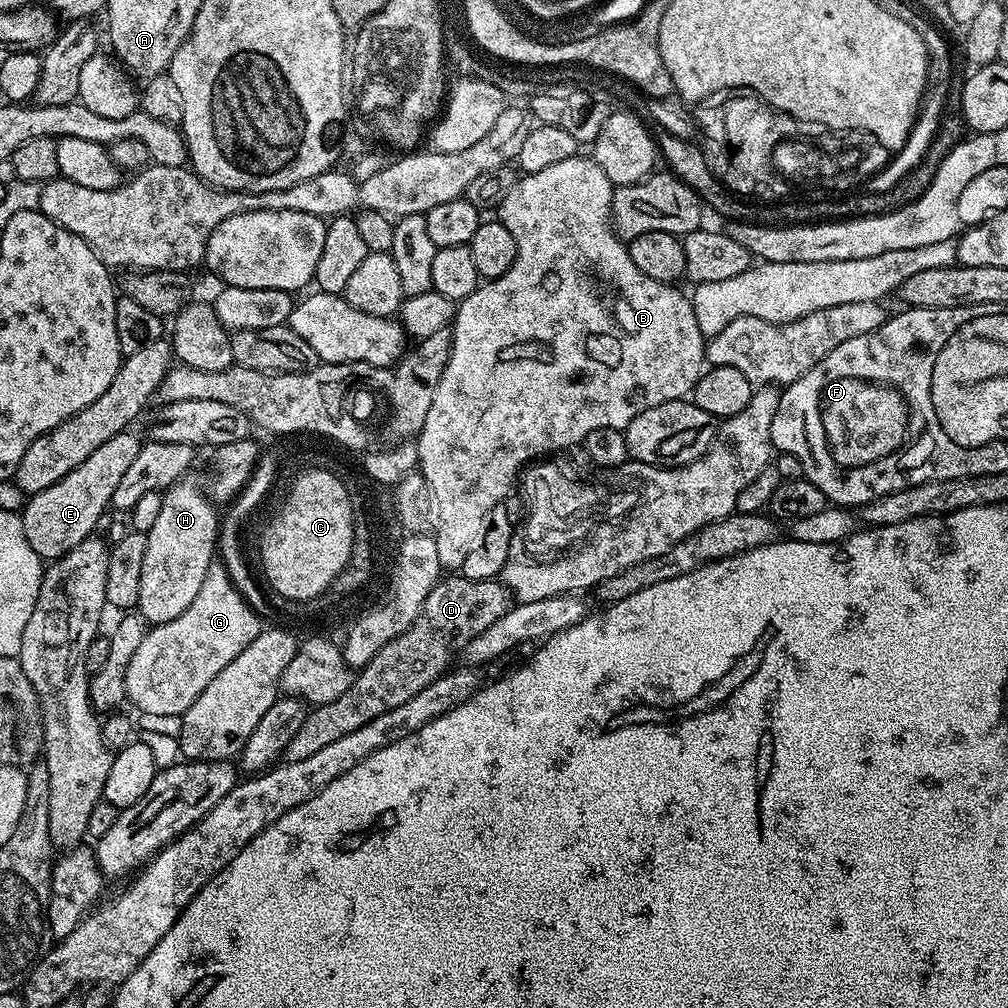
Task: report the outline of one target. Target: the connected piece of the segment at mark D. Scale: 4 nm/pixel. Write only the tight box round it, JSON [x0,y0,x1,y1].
[283,574,514,763]

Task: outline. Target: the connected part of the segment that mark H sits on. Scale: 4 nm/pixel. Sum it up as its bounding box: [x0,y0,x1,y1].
[137,482,220,625]

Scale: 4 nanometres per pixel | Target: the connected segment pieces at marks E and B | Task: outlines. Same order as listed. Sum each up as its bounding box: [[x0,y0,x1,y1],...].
[[22,430,142,562],[415,228,706,516]]

